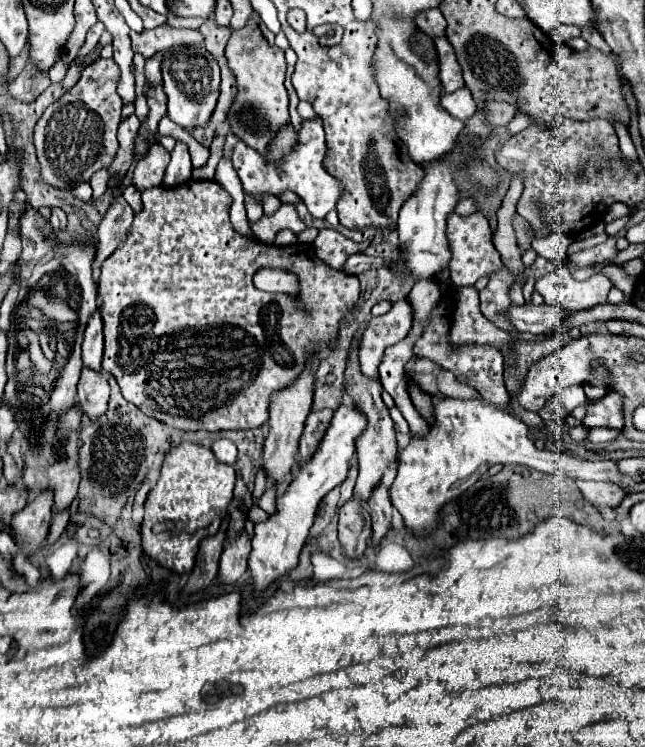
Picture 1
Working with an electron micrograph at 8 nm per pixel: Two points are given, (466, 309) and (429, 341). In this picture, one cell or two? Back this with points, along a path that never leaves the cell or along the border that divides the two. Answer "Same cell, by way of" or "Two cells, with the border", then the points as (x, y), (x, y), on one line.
Two cells, with the border (457, 289), (456, 307), (454, 310), (454, 321), (452, 322), (452, 329), (450, 330), (450, 340), (455, 345), (494, 345), (495, 347), (499, 348)

